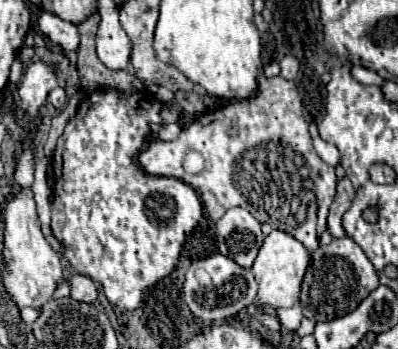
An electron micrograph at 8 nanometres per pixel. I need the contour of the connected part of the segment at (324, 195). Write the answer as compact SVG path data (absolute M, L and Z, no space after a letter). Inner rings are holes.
M261 77L257 85L257 93L253 97L241 101L229 101L227 107L223 107L223 117L217 117L217 113L207 113L199 117L197 121L191 123L189 129L183 129L183 137L175 141L181 147L195 149L205 157L205 169L199 175L187 175L181 167L183 157L171 157L171 141L169 143L161 139L151 141L147 149L139 153L139 163L143 171L147 171L149 175L175 177L189 183L201 195L201 201L213 221L217 221L229 207L239 205L245 207L249 213L253 213L257 221L269 223L273 229L293 235L297 241L305 245L305 249L309 249L309 253L313 253L319 247L319 235L327 229L325 219L329 213L329 205L335 197L337 177L335 177L335 169L323 163L319 155L313 151L313 141L309 137L307 123L303 119L301 109L303 107L295 83L283 77L273 77L273 79ZM231 123L239 127L237 137L229 137L225 133L225 127Z

